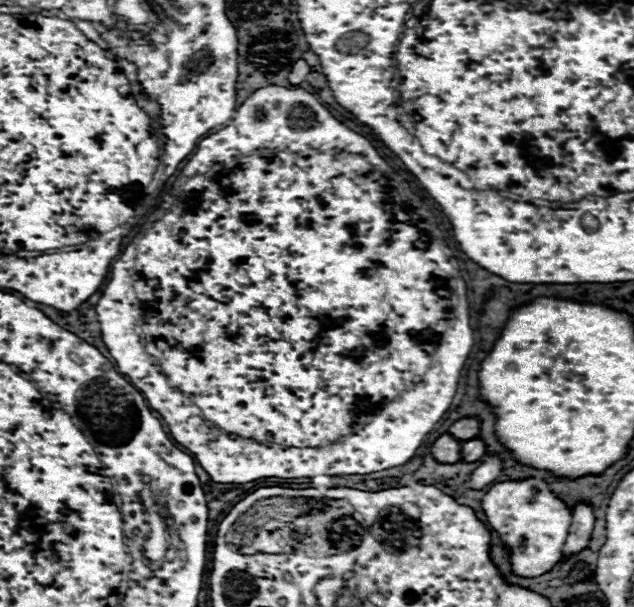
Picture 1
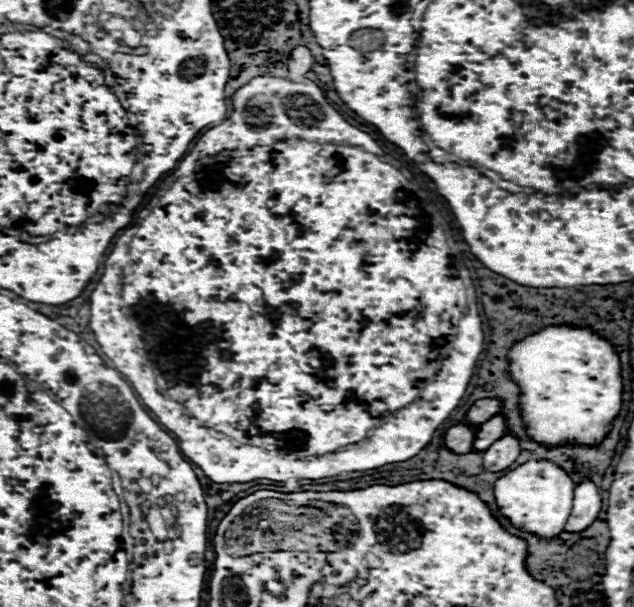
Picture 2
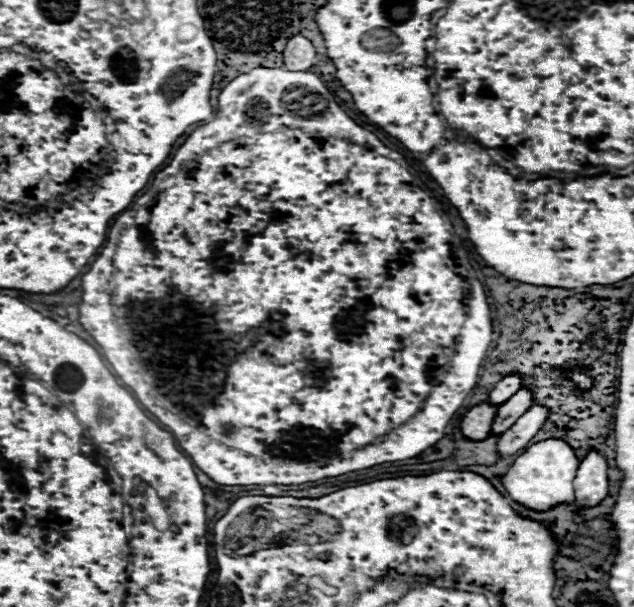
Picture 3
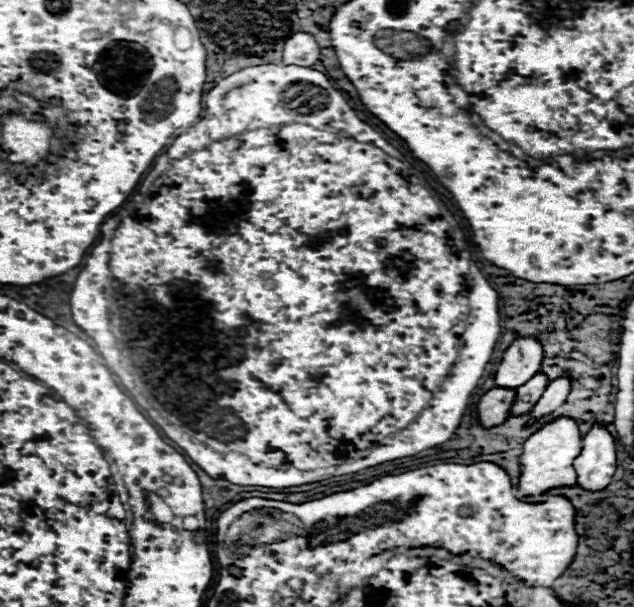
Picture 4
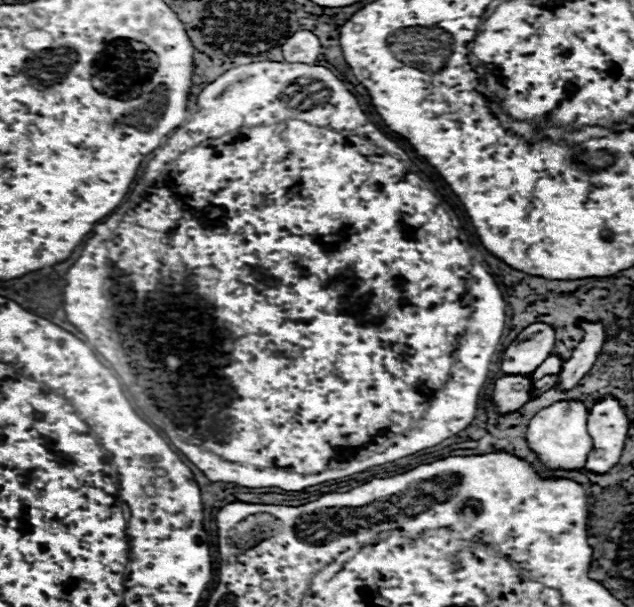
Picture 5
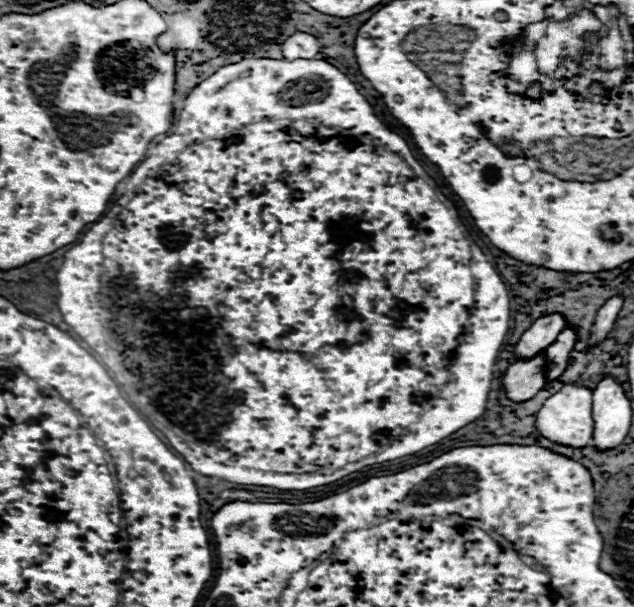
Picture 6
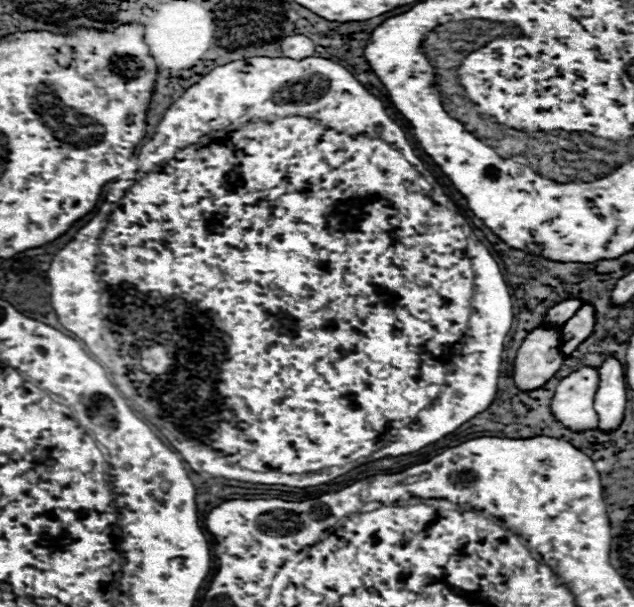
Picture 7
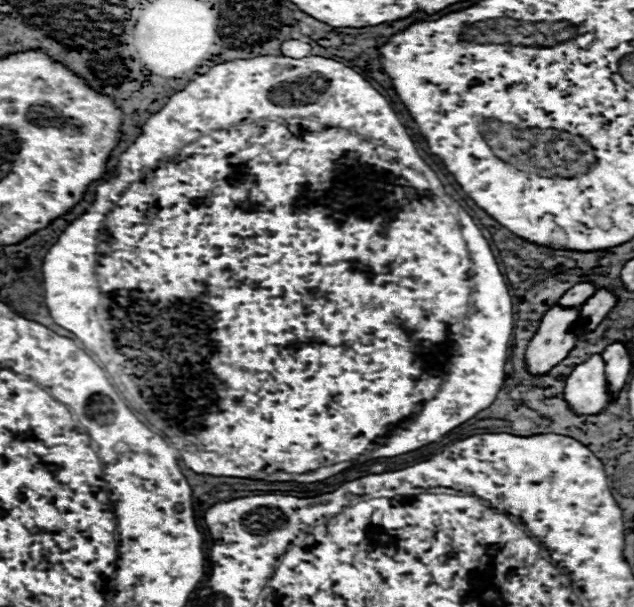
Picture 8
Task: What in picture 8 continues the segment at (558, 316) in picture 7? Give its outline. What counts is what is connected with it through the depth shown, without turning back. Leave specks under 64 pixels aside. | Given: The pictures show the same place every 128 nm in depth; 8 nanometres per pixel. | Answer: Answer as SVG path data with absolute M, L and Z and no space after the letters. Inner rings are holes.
M580 282L580 284L572 286L572 290L568 290L558 300L558 304L562 304L562 306L582 306L594 292L596 292L596 286L592 282Z

